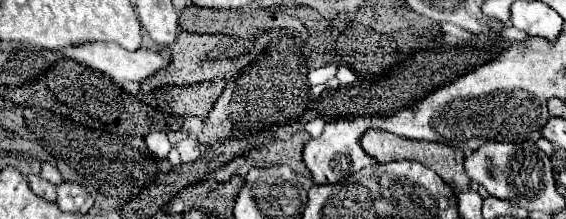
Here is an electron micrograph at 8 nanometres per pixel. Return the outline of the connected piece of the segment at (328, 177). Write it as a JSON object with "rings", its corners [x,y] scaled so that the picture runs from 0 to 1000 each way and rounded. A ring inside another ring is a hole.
{"rings":[[[629,530],[629,539],[601,539],[601,548],[583,548],[572,575],[572,603],[565,630],[551,630],[541,667],[537,667],[537,740],[544,758],[544,776],[551,785],[551,813],[558,840],[587,840],[597,831],[604,785],[618,795],[618,785],[633,785],[643,758],[657,758],[664,749],[664,731],[657,712],[650,712],[643,694],[643,676],[636,667],[636,630],[647,594],[661,584],[661,530]]]}

